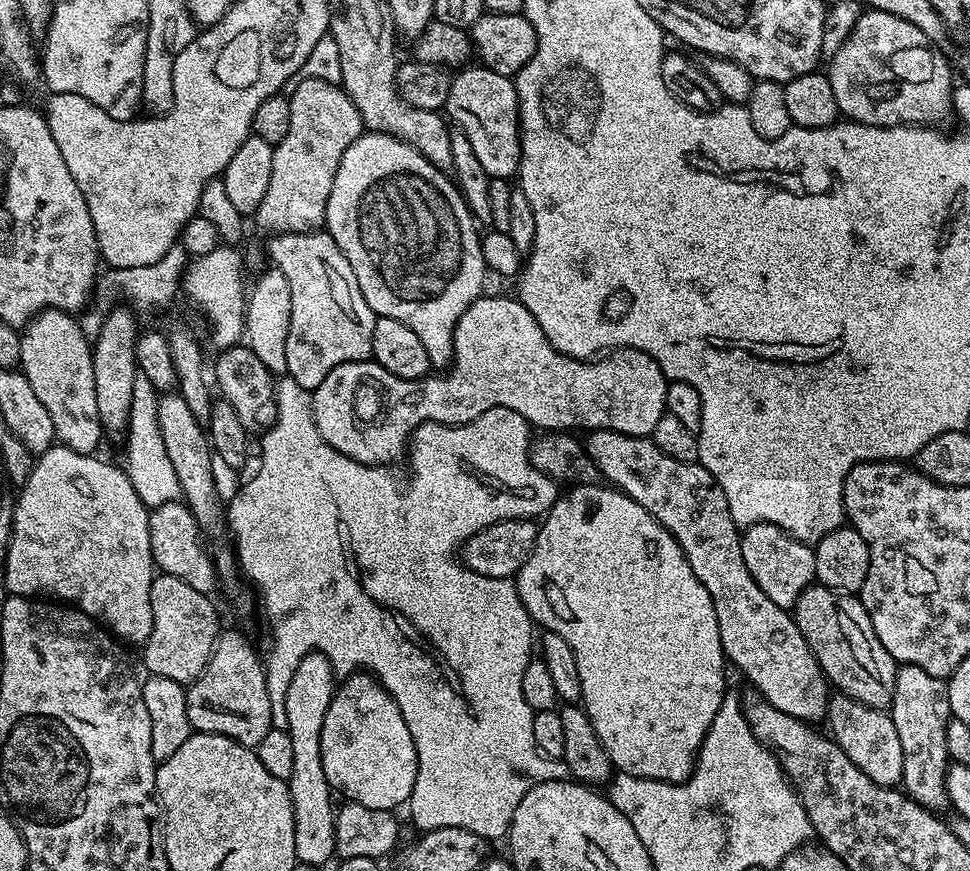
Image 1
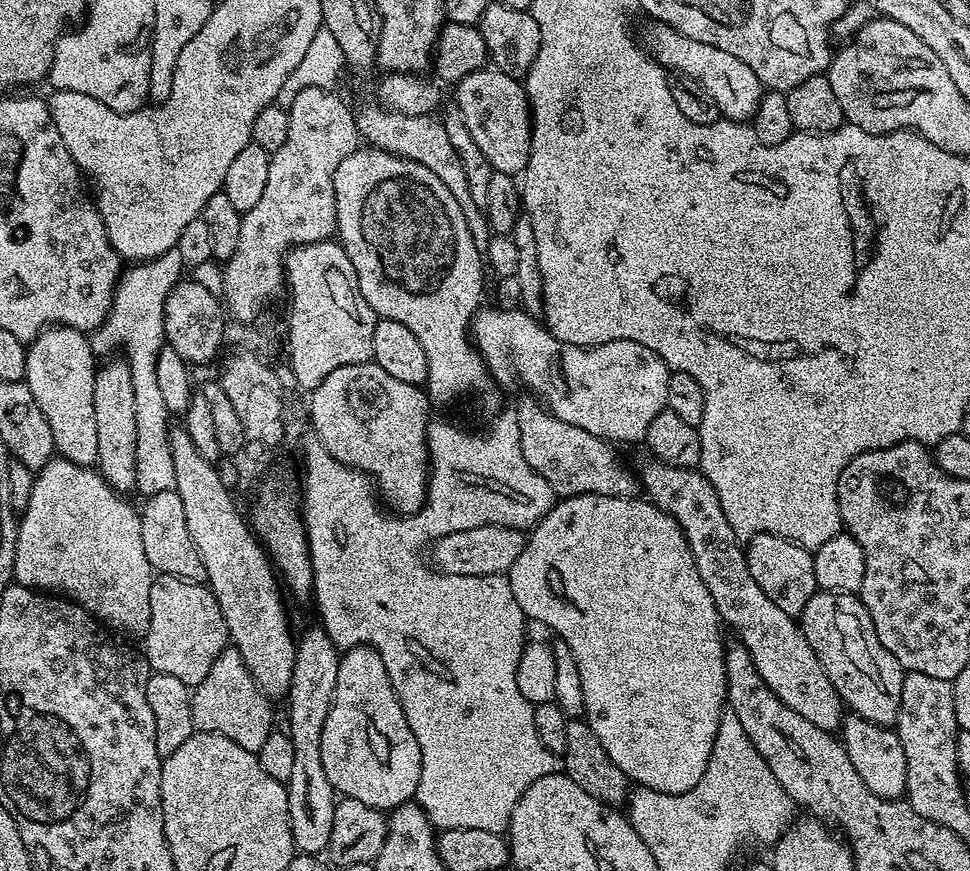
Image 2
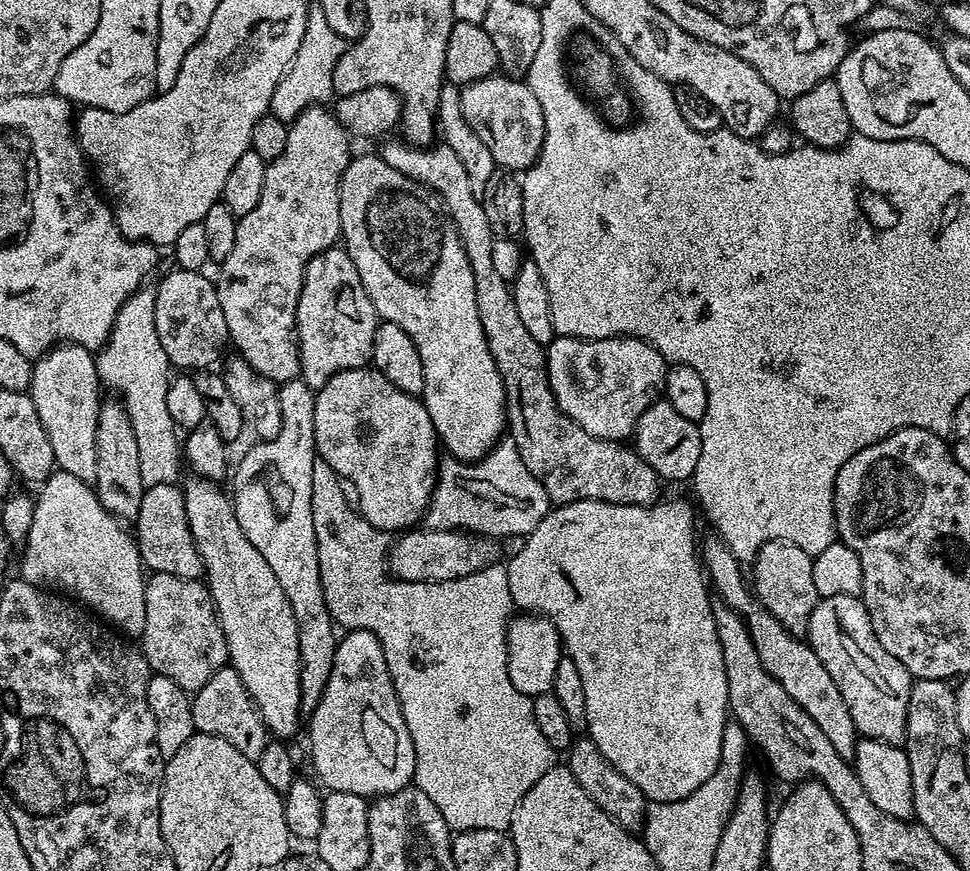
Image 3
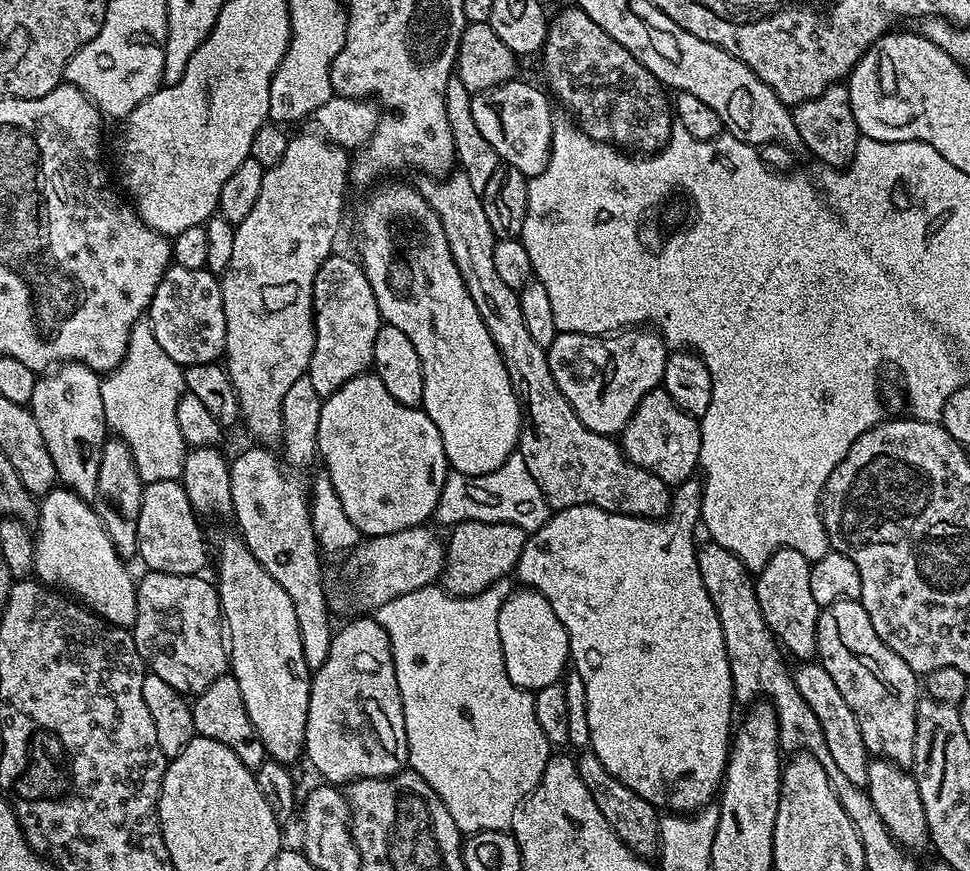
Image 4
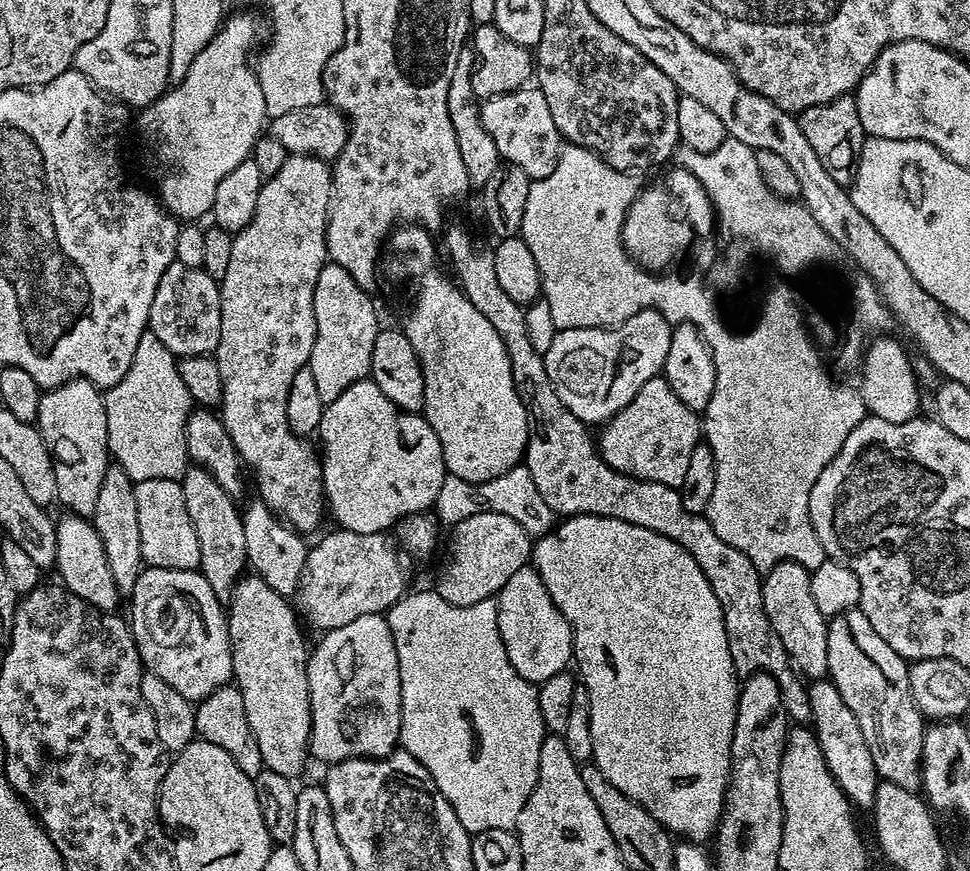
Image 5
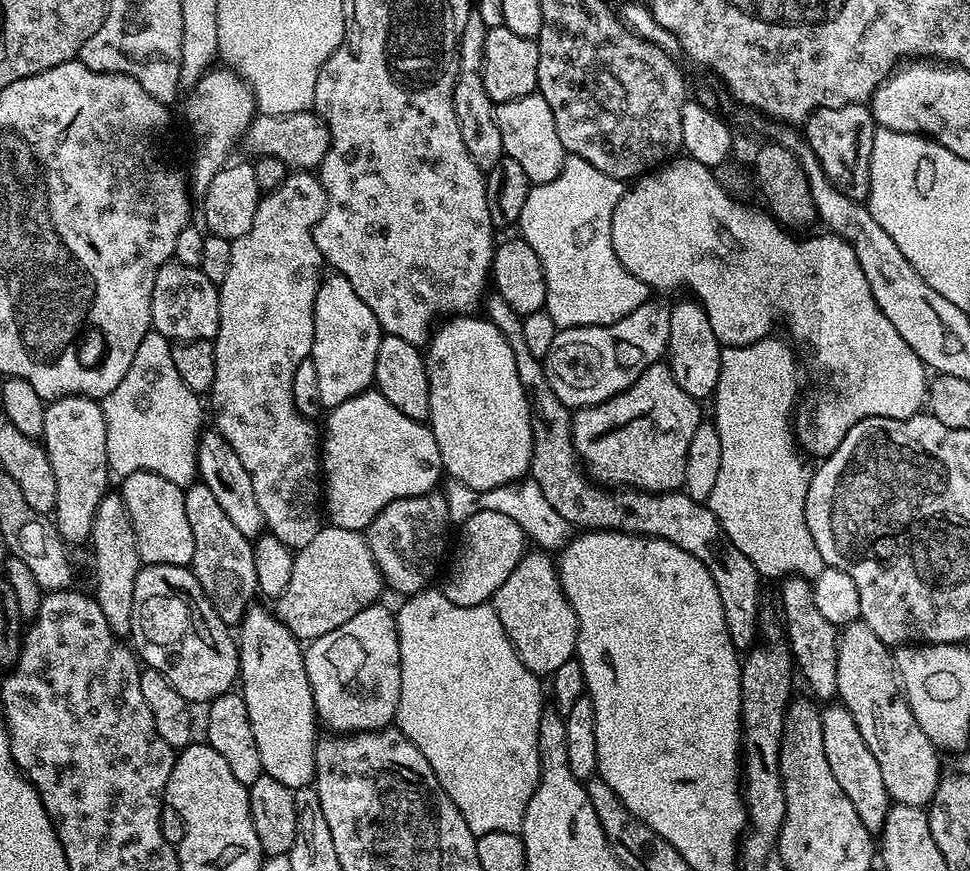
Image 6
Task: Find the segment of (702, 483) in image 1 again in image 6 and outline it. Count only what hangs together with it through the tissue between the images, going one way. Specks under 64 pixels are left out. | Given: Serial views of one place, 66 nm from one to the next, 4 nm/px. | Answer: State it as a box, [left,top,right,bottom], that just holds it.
[821,702,890,834]

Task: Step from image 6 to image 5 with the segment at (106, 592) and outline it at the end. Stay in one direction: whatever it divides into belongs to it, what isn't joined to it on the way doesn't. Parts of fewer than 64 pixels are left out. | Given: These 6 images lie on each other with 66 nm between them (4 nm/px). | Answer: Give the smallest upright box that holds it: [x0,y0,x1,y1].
[90,466,145,594]

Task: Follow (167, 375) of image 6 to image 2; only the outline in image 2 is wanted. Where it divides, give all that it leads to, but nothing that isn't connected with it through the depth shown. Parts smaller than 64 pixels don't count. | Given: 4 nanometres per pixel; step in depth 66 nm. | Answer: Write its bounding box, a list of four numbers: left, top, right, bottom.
[89,247,185,497]

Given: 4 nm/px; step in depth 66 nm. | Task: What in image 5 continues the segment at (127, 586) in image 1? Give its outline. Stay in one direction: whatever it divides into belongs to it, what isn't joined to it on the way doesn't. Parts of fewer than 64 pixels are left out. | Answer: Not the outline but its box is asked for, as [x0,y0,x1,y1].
[55,514,122,612]

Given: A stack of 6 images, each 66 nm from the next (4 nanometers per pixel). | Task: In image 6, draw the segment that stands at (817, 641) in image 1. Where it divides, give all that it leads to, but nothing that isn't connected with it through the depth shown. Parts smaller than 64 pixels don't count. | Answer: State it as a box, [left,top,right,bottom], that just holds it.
[838,622,942,808]

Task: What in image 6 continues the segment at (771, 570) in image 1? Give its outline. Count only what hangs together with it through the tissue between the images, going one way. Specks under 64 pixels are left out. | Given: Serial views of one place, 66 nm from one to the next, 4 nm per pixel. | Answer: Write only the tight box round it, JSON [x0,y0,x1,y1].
[779,576,840,702]

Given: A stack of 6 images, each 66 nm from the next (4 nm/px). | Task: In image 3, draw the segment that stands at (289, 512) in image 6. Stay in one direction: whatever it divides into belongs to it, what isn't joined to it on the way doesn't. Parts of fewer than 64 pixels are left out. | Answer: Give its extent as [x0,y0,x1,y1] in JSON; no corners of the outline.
[214,106,350,386]

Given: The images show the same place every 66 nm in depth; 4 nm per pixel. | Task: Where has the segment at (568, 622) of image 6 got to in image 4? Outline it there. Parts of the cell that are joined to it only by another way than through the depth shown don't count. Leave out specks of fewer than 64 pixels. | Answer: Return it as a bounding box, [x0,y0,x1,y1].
[498,586,570,694]

